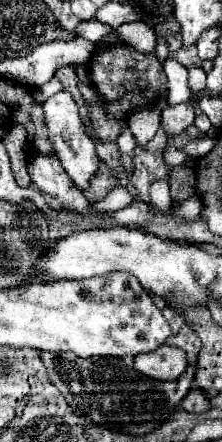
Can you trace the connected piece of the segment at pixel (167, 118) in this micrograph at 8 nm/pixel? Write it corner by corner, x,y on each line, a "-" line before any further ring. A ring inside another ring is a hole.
186,101
186,103
180,103
176,107
162,109
162,125
168,131
168,135
178,135
188,125
194,123
194,117
196,117
194,105
196,105
194,101

